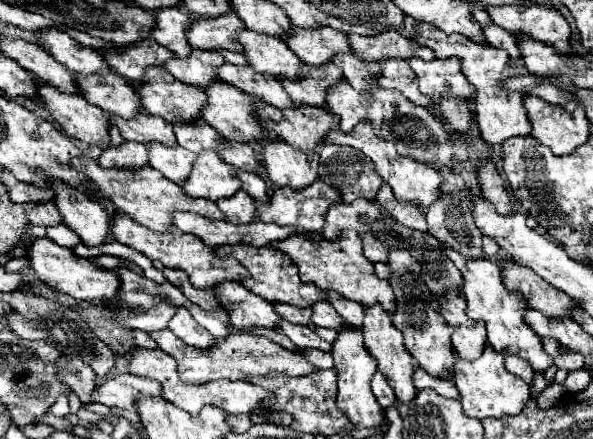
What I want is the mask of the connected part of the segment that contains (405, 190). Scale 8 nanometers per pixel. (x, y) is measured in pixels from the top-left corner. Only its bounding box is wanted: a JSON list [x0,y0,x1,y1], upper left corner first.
[326,122,444,208]

